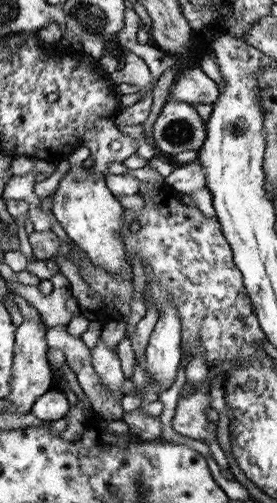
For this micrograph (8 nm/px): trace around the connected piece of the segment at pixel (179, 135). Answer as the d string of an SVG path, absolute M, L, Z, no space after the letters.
M166 102L152 130L156 146L176 156L186 150L200 150L206 140L206 122L198 116L196 108L186 102Z

